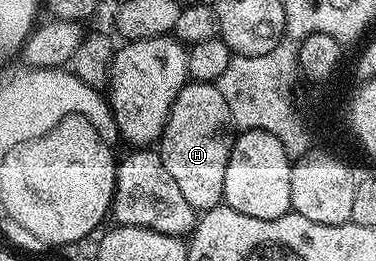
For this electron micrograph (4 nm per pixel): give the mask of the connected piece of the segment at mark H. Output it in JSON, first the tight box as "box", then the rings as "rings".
{"box":[158,81,233,212],"rings":[[[193,81],[185,84],[170,108],[158,152],[162,156],[162,164],[166,164],[166,172],[170,172],[190,208],[203,212],[223,203],[226,164],[230,160],[233,141],[230,107],[226,105],[219,85]]]}

